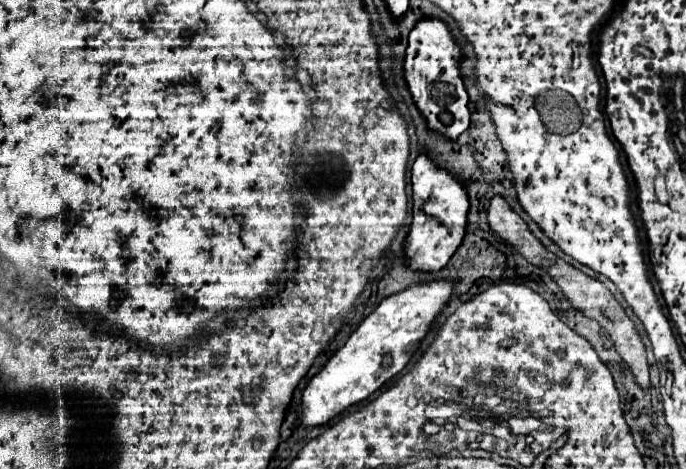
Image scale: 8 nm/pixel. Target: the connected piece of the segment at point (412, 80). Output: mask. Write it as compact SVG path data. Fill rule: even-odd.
M422 18L416 22L408 36L408 48L404 58L406 82L414 96L418 110L426 116L428 126L452 140L456 140L470 126L470 108L468 108L468 92L462 82L460 62L464 60L460 44L452 38L446 22L438 18ZM448 112L452 116L450 126L440 120L440 114Z

